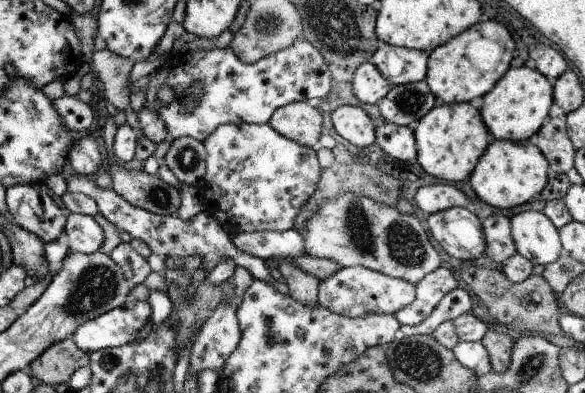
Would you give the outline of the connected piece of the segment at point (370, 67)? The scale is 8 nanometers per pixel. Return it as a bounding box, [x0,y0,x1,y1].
[353,64,391,104]

